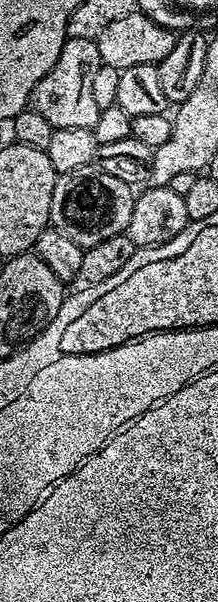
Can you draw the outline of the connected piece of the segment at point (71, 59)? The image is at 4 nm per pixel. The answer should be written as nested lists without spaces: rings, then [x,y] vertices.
[[[68,38],[63,50],[59,50],[59,58],[55,58],[55,66],[44,73],[33,86],[31,97],[32,111],[43,114],[52,128],[70,128],[83,126],[93,128],[99,122],[102,108],[95,106],[95,98],[91,95],[91,85],[95,78],[95,70],[101,68],[101,55],[96,40],[91,38]]]

